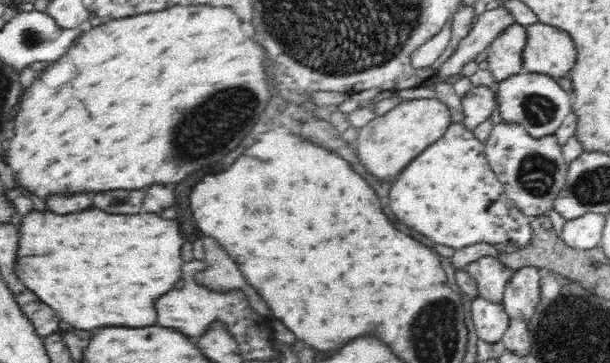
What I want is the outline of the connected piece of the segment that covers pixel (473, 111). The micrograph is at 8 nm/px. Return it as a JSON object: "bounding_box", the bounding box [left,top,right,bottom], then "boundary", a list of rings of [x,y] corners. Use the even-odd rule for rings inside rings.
{"bounding_box":[461,84,499,129],"boundary":[[[481,84],[471,87],[465,100],[461,100],[463,112],[465,113],[464,124],[474,129],[481,124],[486,118],[489,118],[497,108],[499,108],[499,99],[497,92],[491,88],[491,85]]]}

